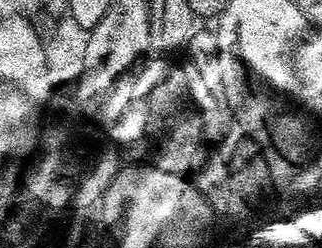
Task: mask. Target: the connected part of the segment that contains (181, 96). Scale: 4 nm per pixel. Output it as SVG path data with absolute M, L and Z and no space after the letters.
M155 55L139 66L133 83L133 96L129 107L121 114L109 133L120 150L128 149L134 160L152 165L154 169L187 175L200 160L199 148L205 145L201 131L201 119L191 103L189 87L185 83L182 64L178 60Z

